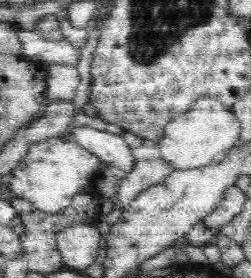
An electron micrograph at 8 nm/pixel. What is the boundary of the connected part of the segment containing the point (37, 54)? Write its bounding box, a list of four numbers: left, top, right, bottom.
[18,31,80,65]

